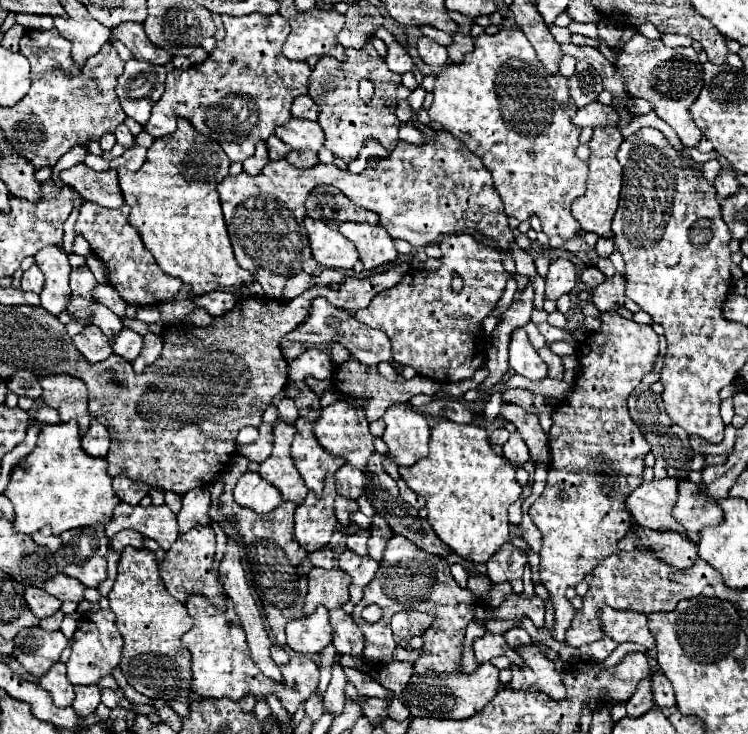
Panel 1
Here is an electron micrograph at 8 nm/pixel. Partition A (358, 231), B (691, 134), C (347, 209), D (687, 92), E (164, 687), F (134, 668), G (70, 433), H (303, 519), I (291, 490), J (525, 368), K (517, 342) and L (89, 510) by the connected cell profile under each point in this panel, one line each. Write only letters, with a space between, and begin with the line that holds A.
A
B D
C
E F
G L
H
I
J K

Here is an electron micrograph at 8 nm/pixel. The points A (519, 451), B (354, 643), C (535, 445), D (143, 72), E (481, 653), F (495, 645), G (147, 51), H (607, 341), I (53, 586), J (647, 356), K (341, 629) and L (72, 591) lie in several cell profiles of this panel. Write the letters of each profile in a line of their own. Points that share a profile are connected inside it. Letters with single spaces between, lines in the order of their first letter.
A
B K
C
D
E F
G
H J
I L

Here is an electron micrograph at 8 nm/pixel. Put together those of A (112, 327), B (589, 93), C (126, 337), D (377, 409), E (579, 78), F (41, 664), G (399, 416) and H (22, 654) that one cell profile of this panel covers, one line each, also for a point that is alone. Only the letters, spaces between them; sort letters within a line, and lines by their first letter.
A
B E
C
D
F H
G

